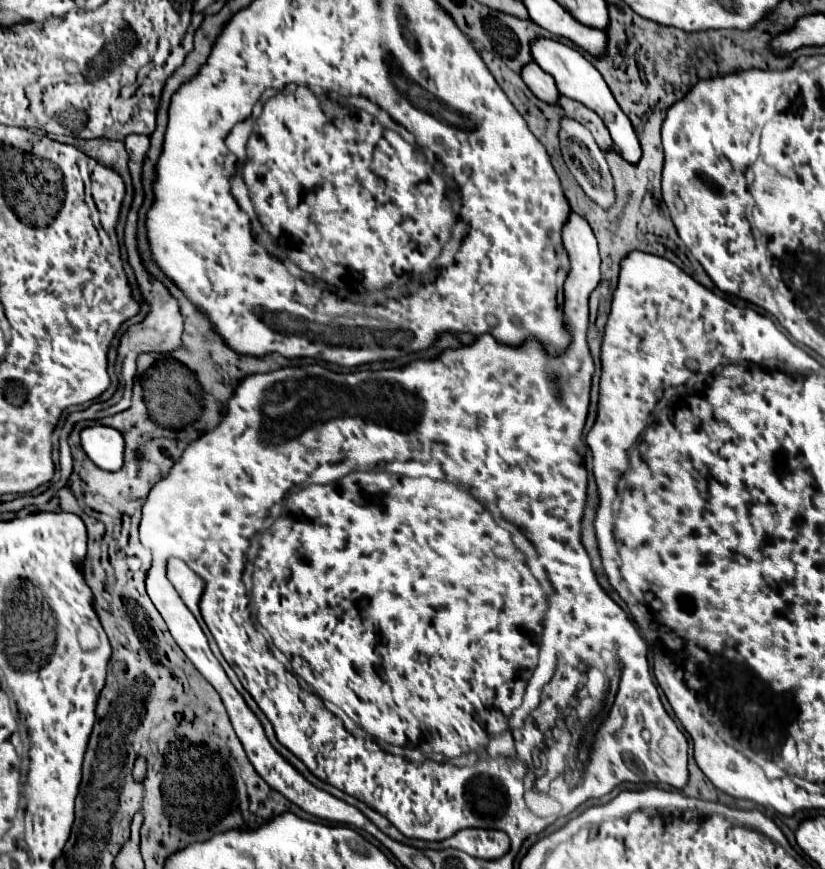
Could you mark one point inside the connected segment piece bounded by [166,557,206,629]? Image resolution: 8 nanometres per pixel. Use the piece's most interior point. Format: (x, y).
(190, 586)

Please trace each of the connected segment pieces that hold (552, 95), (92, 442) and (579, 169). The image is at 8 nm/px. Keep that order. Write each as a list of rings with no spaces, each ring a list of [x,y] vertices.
[[[534,61],[520,69],[520,77],[538,99],[542,99],[546,103],[556,103],[558,89],[556,89],[556,83],[554,83],[552,75],[542,71]]]
[[[92,425],[86,427],[82,433],[82,449],[86,455],[106,471],[116,471],[124,463],[124,437],[118,429]]]
[[[562,117],[560,119],[560,149],[562,149],[562,157],[570,169],[570,173],[576,177],[576,181],[582,185],[584,193],[594,199],[596,203],[600,203],[602,207],[610,207],[614,203],[614,183],[612,183],[612,175],[608,171],[608,163],[606,163],[606,153],[596,145],[592,133],[578,121],[570,119],[570,117]]]

